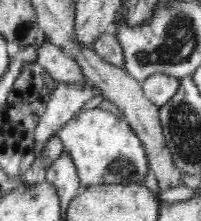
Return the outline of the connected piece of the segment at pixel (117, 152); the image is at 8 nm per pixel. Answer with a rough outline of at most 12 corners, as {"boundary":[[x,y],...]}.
{"boundary":[[96,108],[64,122],[82,188],[144,184],[151,165],[126,119]]}

